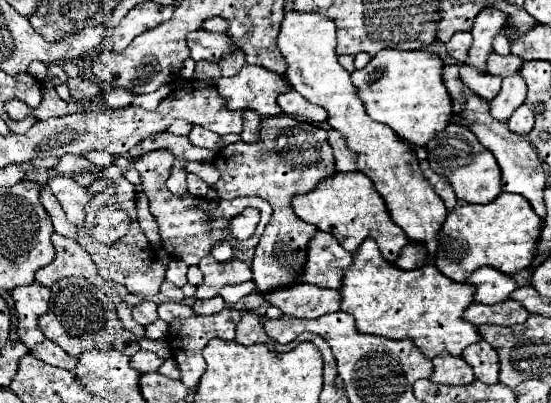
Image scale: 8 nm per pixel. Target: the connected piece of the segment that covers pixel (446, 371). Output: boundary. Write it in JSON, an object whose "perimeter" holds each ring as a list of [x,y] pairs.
{"perimeter":[[[448,352],[438,354],[434,360],[434,372],[430,376],[436,384],[468,384],[474,380],[472,368],[458,356],[452,356]]]}

